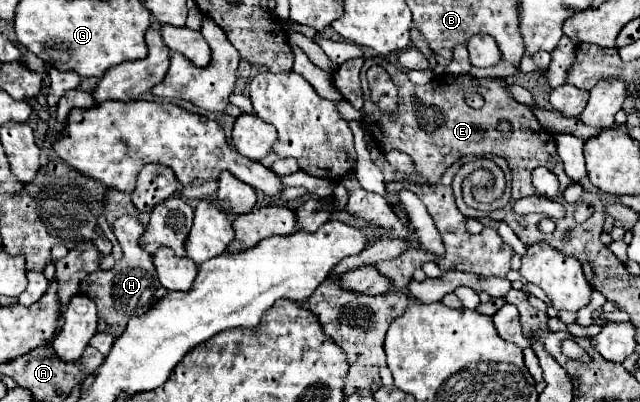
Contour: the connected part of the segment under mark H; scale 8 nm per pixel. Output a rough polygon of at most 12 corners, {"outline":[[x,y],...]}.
{"outline":[[119,217],[123,259],[81,281],[99,331],[119,337],[157,301],[161,283],[139,247],[143,225]]}

